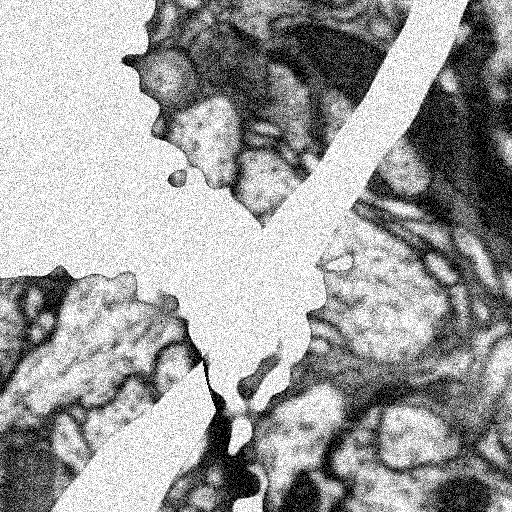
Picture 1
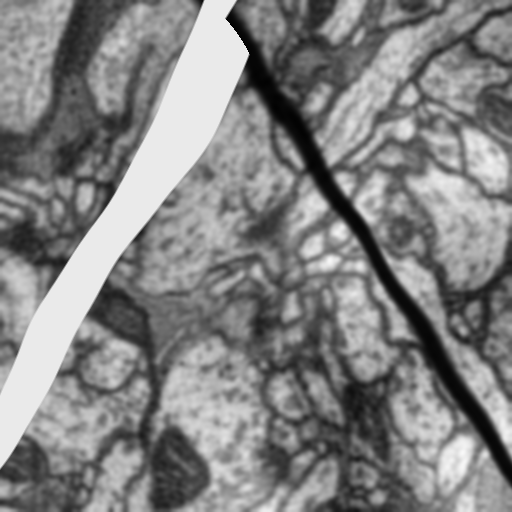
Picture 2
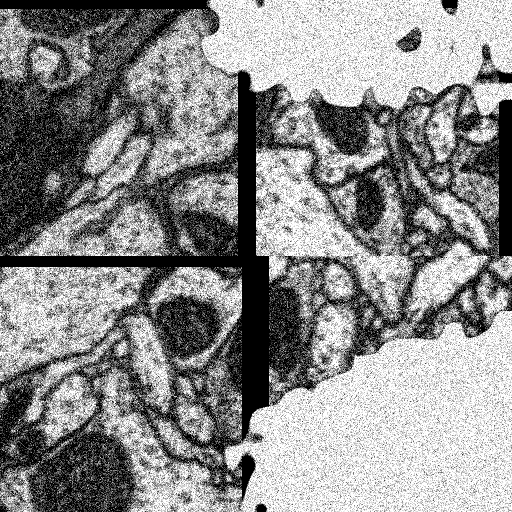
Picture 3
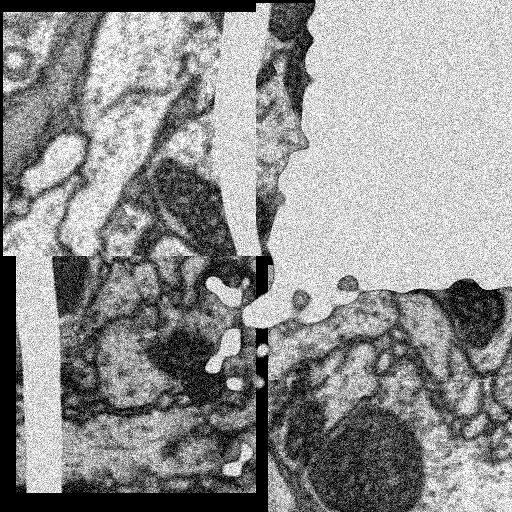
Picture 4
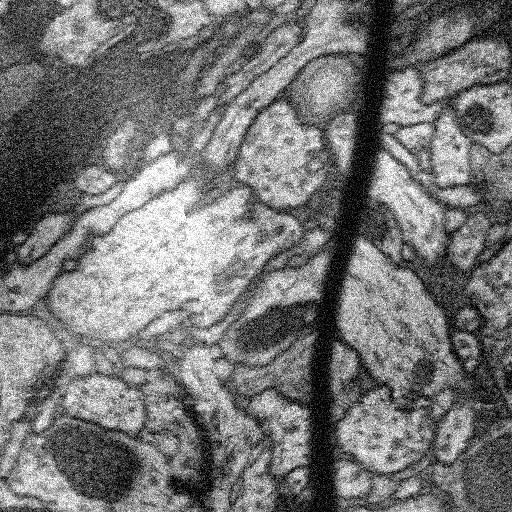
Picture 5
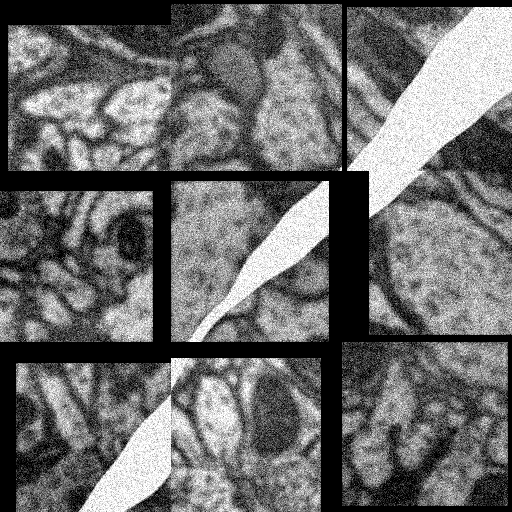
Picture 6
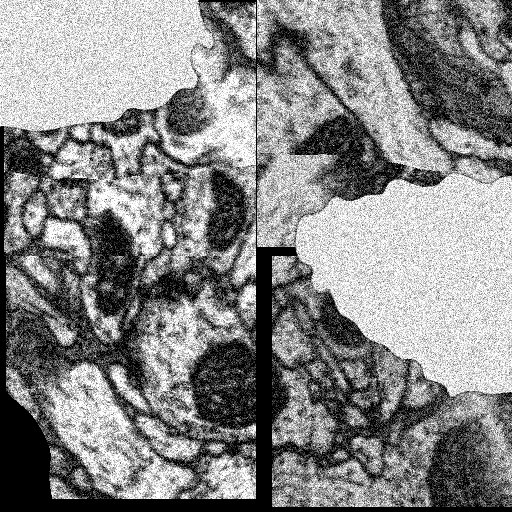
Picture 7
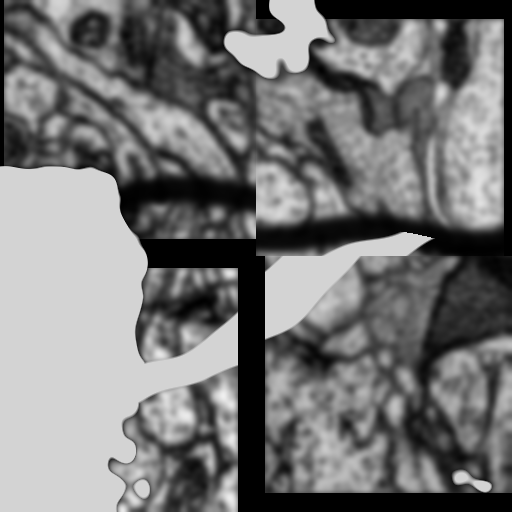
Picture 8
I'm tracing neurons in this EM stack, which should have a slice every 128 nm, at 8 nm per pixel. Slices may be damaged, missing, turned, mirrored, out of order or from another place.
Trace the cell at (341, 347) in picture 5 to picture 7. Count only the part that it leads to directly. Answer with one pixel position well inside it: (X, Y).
(293, 349)

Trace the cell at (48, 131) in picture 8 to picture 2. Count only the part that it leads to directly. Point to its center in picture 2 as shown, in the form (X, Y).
(411, 93)

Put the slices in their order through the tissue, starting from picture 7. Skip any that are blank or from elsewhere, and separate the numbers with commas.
7, 4, 3, 6, 5, 1, 2, 8

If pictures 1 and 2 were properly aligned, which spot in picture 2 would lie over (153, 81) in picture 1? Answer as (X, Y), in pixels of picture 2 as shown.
(315, 62)

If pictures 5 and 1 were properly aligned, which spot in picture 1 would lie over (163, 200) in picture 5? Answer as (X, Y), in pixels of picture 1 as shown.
(365, 216)

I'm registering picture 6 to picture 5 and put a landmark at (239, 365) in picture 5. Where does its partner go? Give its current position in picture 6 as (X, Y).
(364, 372)

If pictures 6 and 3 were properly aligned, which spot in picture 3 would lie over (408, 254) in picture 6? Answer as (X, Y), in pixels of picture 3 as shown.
(162, 230)

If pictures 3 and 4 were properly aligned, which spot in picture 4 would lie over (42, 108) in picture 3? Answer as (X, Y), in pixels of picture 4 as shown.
(17, 101)

